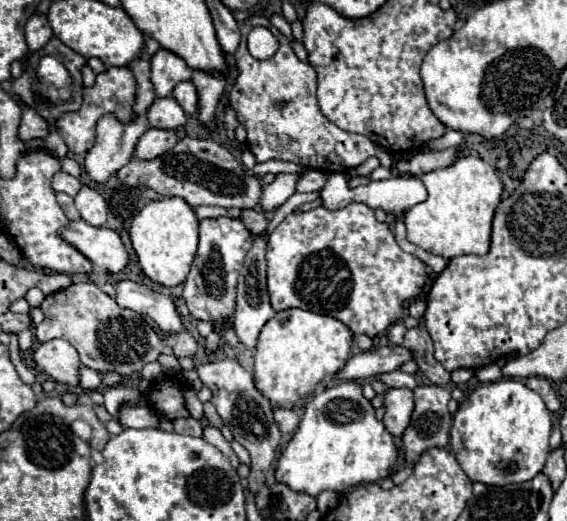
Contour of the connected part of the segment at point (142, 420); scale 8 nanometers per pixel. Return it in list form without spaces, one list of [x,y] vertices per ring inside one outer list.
[[[122,406],[116,414],[116,420],[120,420],[122,428],[162,428],[166,432],[172,430],[170,422],[158,422],[158,418],[154,418],[154,414],[146,410],[146,406]]]

